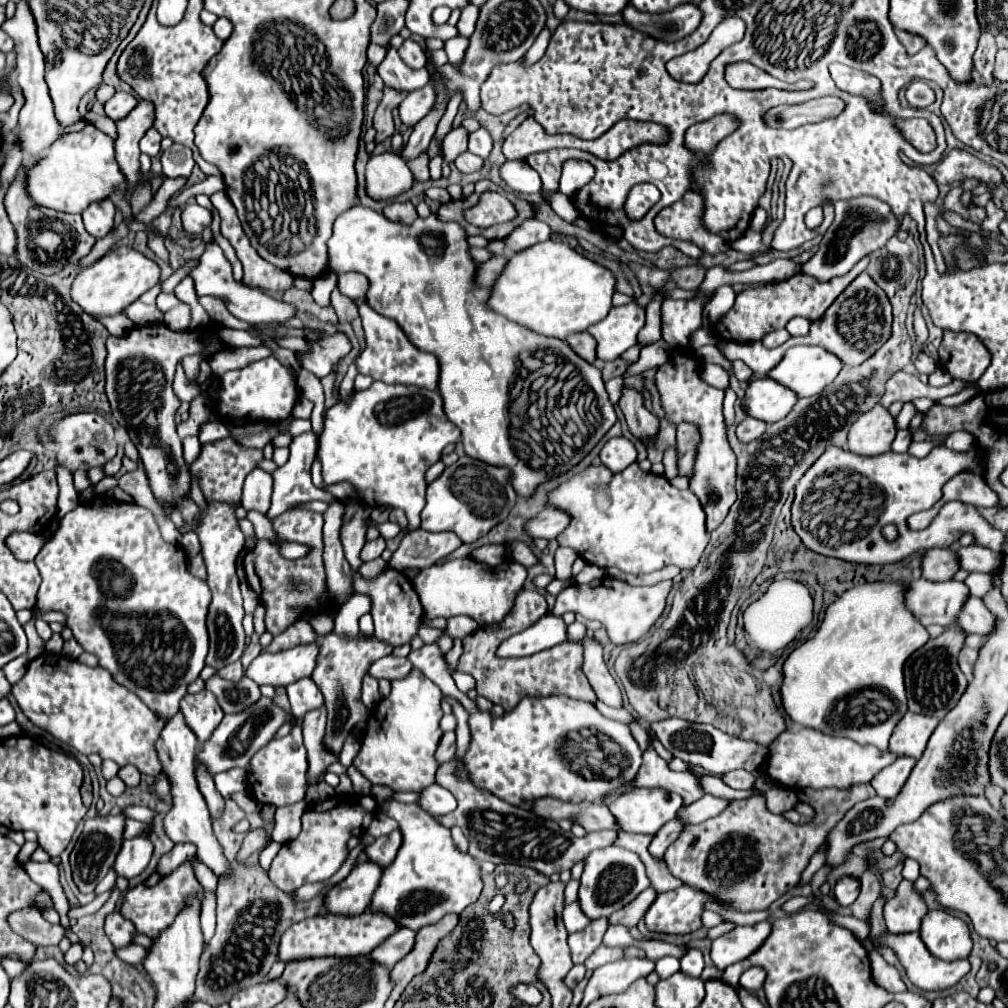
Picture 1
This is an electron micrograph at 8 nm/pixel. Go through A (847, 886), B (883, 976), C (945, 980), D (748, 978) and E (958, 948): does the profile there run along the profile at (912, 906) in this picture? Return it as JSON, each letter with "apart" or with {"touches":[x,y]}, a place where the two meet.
{"A":"apart","B":"apart","C":{"touches":[902,932]},"D":"apart","E":{"touches":[921,920]}}

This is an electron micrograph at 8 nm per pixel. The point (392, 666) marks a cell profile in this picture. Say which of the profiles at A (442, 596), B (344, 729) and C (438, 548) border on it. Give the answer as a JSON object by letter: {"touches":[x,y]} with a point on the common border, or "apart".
{"A":"apart","B":{"touches":[376,660]},"C":"apart"}

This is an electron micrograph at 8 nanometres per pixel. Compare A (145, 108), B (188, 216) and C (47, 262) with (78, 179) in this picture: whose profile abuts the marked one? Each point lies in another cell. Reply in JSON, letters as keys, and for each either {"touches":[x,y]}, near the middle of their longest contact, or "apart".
{"A":{"touches":[117,163]},"B":"apart","C":{"touches":[41,205]}}

